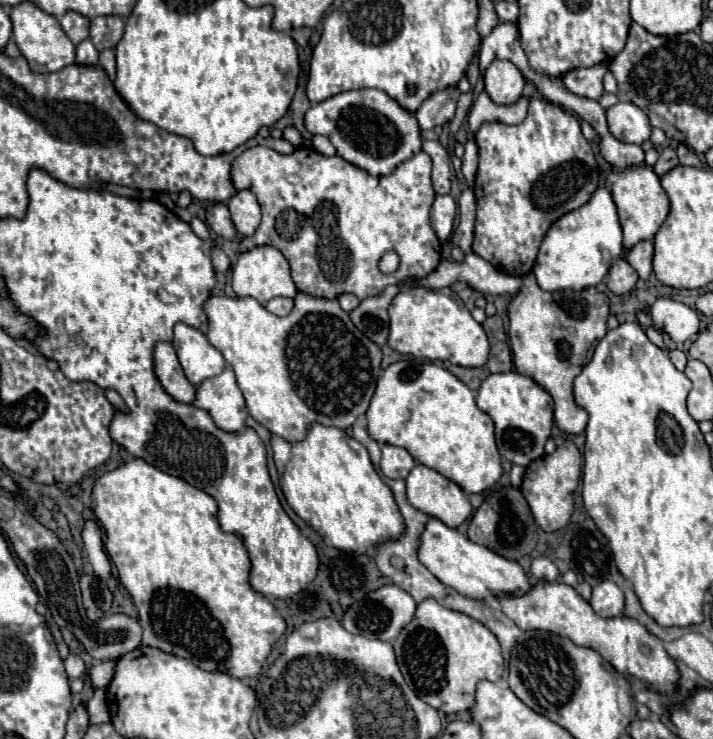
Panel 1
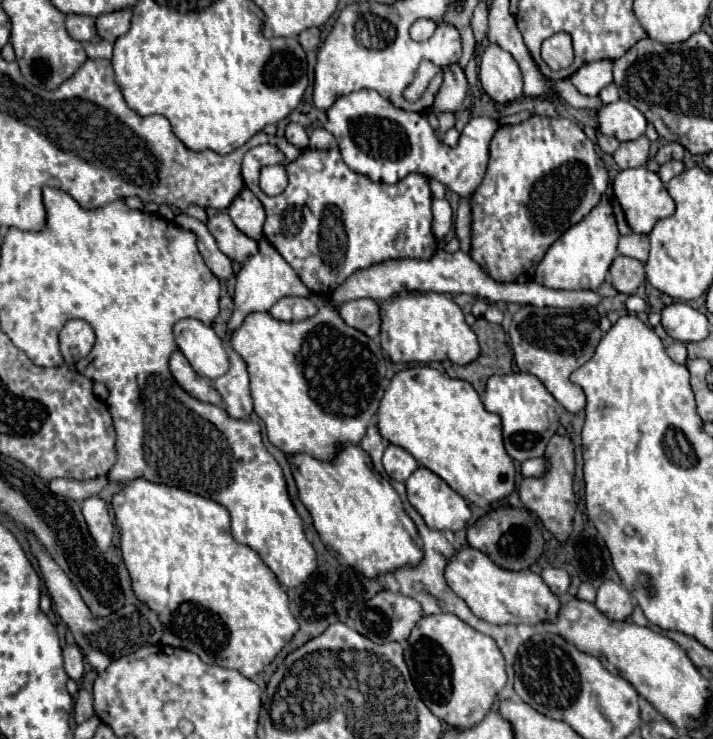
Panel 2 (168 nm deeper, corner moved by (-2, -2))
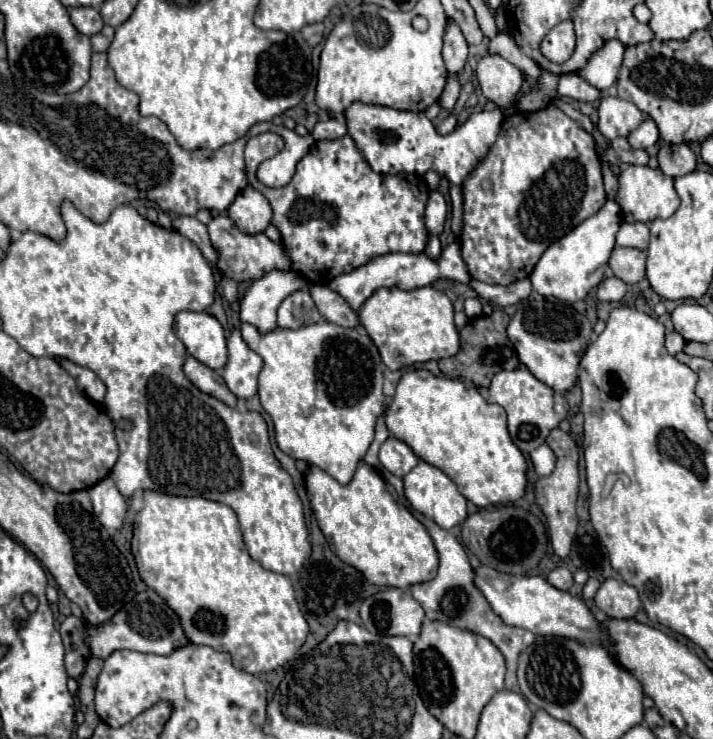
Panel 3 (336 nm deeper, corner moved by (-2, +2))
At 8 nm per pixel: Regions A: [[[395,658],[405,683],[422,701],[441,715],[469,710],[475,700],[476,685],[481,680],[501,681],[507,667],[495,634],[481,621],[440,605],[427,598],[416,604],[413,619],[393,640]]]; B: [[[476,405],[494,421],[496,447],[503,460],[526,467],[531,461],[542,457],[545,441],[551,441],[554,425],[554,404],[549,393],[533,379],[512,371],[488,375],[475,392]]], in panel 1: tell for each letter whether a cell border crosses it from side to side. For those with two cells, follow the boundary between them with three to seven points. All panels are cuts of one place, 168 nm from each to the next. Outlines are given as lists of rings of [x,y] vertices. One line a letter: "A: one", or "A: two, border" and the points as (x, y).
A: one
B: one

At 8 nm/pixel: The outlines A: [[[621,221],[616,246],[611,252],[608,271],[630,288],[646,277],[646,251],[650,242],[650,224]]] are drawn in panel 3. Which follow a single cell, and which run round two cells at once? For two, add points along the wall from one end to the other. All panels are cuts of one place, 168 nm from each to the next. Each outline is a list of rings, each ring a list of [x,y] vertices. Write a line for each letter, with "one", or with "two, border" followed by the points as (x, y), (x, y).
A: two, border (616, 245), (633, 247), (645, 252)

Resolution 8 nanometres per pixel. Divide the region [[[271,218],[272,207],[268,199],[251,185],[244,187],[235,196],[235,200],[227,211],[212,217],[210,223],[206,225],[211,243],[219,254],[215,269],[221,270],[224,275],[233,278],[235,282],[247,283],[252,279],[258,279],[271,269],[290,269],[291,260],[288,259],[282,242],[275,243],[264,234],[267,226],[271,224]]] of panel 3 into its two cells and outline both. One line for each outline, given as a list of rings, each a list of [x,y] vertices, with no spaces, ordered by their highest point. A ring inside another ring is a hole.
[[[251,185],[244,187],[225,212],[243,233],[264,233],[271,224],[271,204]]]
[[[226,213],[212,217],[206,227],[211,243],[219,254],[219,261],[215,269],[221,270],[224,275],[233,278],[235,282],[245,281],[248,283],[252,279],[258,279],[263,273],[271,269],[291,268],[291,260],[288,259],[282,242],[275,243],[268,239],[264,233],[255,235],[243,233]]]

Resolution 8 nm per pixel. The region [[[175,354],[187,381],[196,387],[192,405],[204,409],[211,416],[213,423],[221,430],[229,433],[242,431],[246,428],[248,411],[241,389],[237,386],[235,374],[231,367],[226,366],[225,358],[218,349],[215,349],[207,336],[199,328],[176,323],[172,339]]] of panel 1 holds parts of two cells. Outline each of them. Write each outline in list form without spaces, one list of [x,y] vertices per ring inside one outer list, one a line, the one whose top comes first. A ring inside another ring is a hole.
[[[176,323],[172,344],[185,378],[194,387],[226,369],[225,358],[199,328]]]
[[[231,367],[199,384],[192,405],[207,411],[221,430],[239,433],[246,428],[247,406]]]

